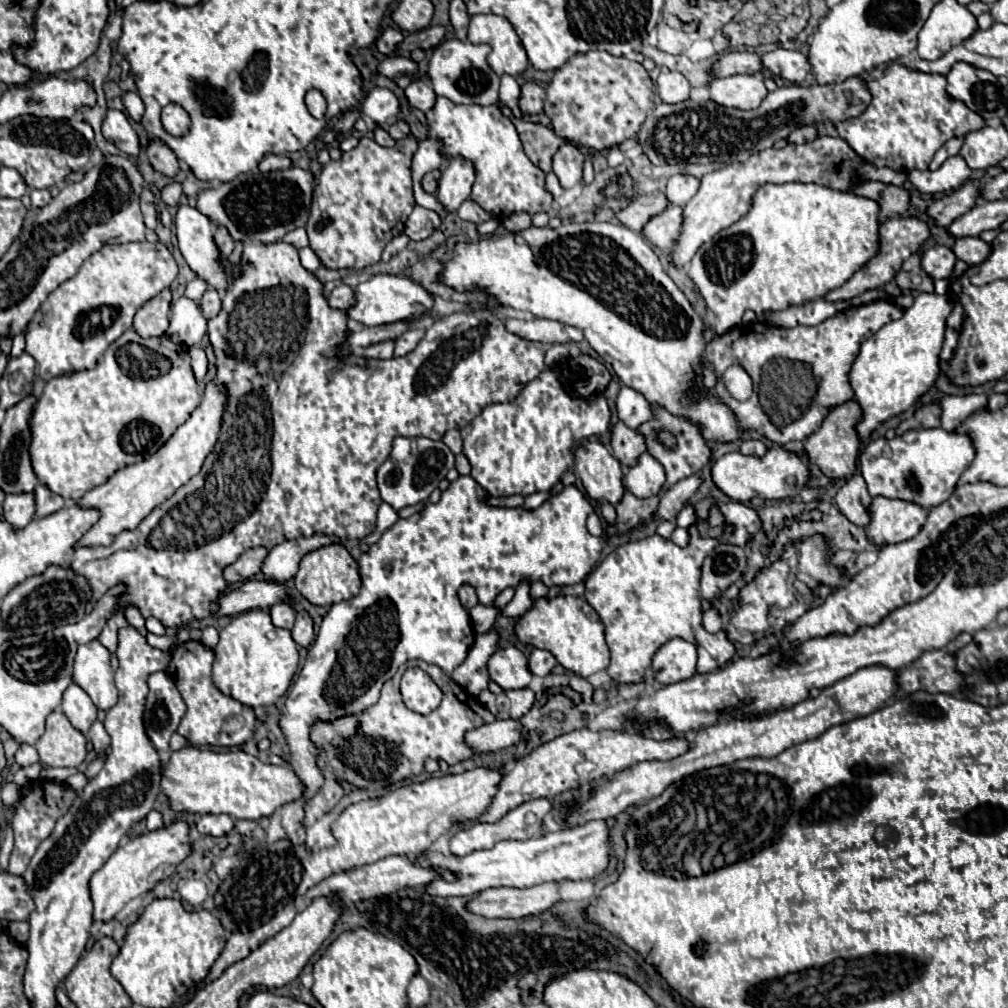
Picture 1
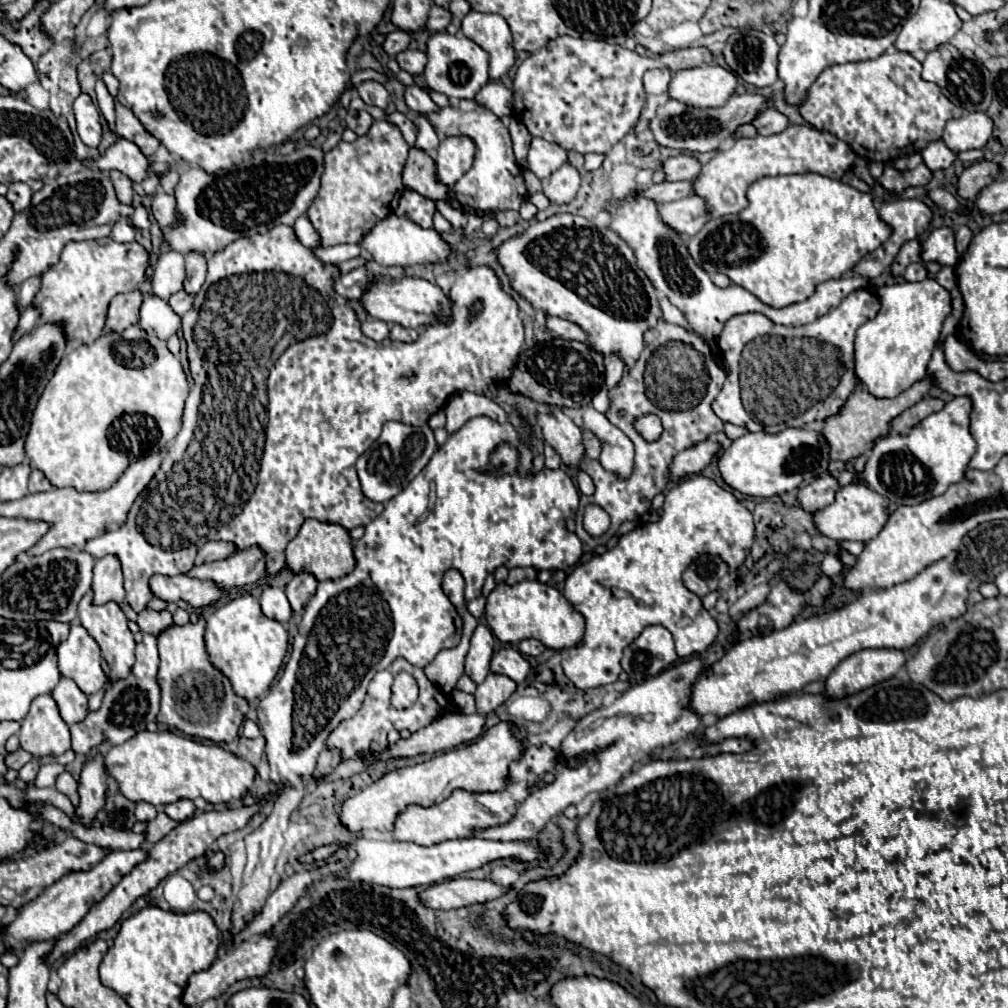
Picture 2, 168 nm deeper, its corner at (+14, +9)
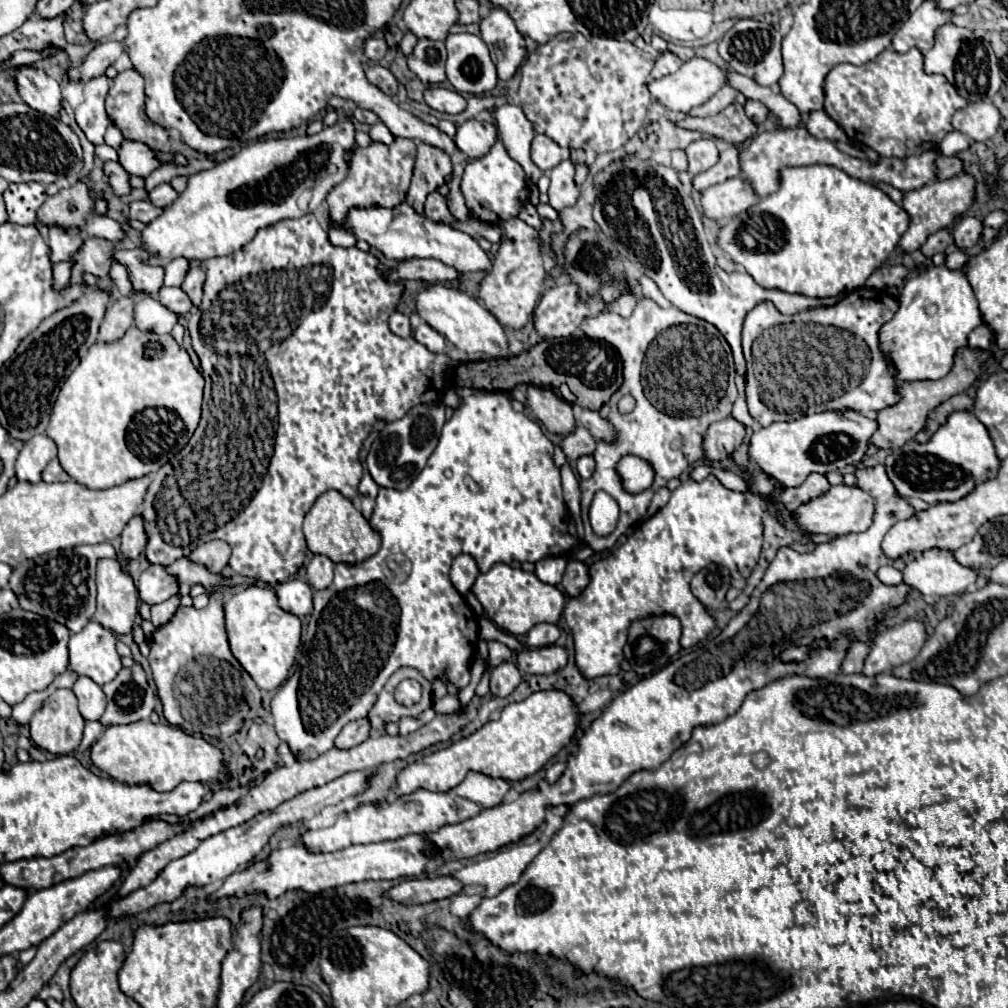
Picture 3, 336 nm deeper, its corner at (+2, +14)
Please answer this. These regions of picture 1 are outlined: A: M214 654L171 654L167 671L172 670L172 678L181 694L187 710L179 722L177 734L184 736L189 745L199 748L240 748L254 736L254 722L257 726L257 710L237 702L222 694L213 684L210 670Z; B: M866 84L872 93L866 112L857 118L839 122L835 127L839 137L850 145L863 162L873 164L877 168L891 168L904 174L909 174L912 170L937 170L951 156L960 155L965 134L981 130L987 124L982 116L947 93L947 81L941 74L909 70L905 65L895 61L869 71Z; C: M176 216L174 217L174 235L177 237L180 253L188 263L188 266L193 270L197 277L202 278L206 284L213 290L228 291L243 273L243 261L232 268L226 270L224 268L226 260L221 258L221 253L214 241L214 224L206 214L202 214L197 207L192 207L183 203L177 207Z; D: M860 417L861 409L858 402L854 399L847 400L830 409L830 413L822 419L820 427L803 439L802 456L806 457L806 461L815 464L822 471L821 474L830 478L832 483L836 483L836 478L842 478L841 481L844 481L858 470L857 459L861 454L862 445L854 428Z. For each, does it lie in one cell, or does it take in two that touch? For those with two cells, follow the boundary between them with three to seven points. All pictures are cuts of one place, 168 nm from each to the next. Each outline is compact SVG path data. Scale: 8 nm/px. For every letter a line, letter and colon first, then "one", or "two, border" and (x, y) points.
A: one
B: two, border (964, 135), (951, 137), (947, 140), (935, 152), (929, 162), (929, 168)
C: one
D: one

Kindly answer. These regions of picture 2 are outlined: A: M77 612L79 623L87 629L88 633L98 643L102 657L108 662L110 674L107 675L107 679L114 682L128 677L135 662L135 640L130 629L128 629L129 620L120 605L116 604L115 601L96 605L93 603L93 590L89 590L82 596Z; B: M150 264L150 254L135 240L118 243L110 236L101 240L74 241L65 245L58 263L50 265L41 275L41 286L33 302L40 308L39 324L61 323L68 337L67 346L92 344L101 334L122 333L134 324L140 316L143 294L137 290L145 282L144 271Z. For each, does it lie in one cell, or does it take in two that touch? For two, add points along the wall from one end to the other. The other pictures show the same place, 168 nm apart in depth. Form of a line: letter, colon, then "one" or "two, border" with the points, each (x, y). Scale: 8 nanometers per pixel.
A: one
B: two, border (136, 290), (120, 292), (111, 299), (106, 309), (105, 321), (102, 327), (103, 333)

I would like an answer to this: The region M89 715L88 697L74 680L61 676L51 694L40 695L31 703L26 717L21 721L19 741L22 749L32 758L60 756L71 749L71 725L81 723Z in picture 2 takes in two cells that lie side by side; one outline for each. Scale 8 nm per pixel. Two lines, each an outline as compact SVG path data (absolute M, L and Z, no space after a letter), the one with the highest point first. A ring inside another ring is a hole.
M61 676L51 697L58 705L60 716L69 726L81 723L89 715L88 697L81 692L74 680L69 680L68 677Z
M51 694L34 698L28 714L21 721L18 736L20 746L32 758L60 756L71 749L71 728L60 716L58 705Z

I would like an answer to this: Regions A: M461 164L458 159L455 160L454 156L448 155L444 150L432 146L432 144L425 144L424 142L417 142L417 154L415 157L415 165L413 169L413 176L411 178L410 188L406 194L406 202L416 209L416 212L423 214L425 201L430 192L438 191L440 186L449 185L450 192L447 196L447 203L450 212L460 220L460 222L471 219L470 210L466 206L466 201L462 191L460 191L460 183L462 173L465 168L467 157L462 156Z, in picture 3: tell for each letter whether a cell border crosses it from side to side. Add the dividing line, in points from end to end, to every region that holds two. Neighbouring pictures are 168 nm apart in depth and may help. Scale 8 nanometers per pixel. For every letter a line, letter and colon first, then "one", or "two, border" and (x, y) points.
A: two, border (454, 159), (452, 172), (449, 185)

